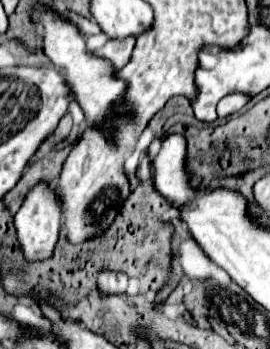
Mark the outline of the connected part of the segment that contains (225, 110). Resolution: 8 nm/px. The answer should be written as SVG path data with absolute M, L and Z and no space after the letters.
M236 92L232 96L226 96L224 100L218 102L218 118L228 118L230 114L240 112L250 100L252 100L252 96L244 96L242 92Z

